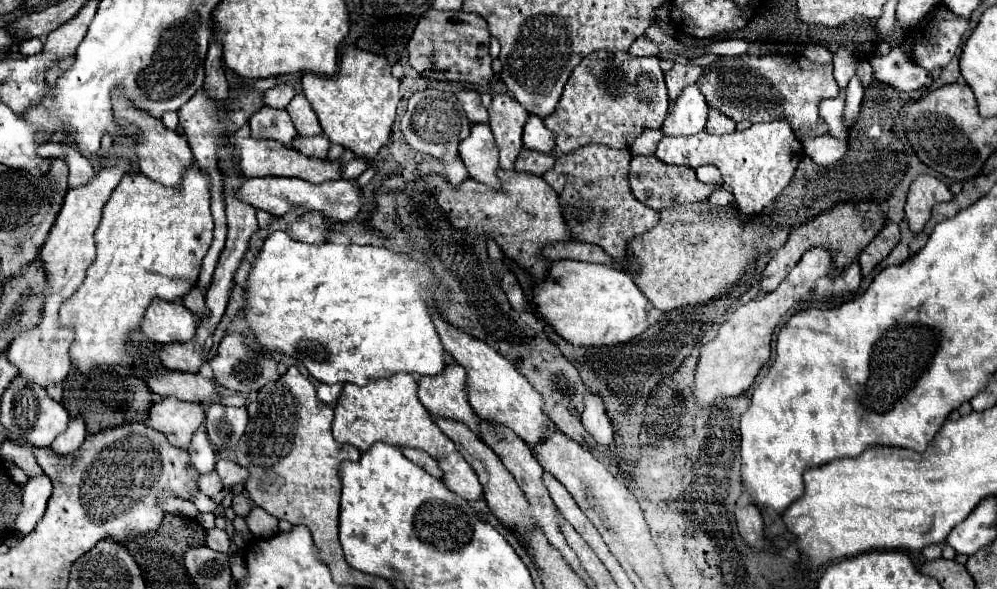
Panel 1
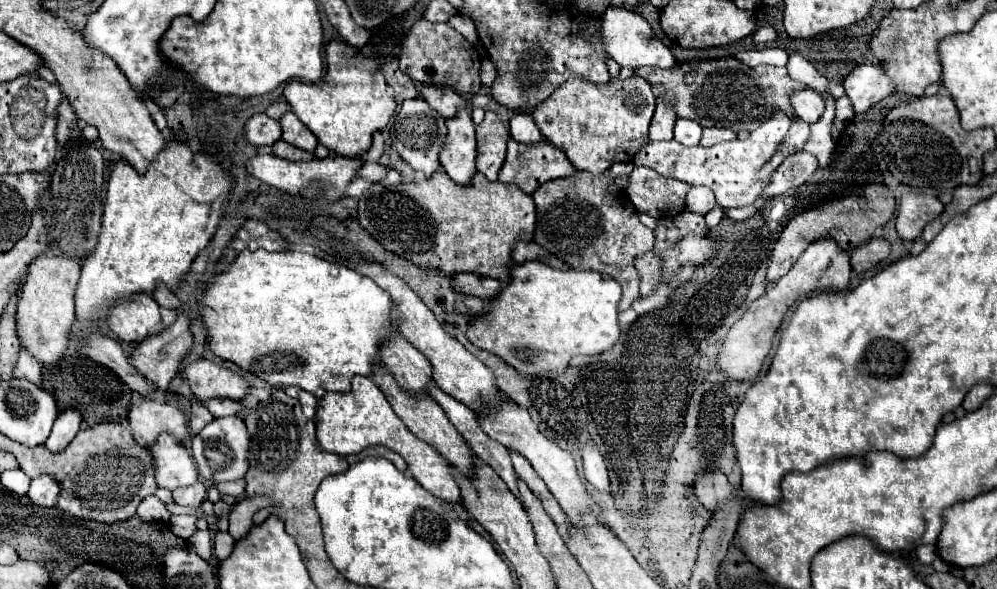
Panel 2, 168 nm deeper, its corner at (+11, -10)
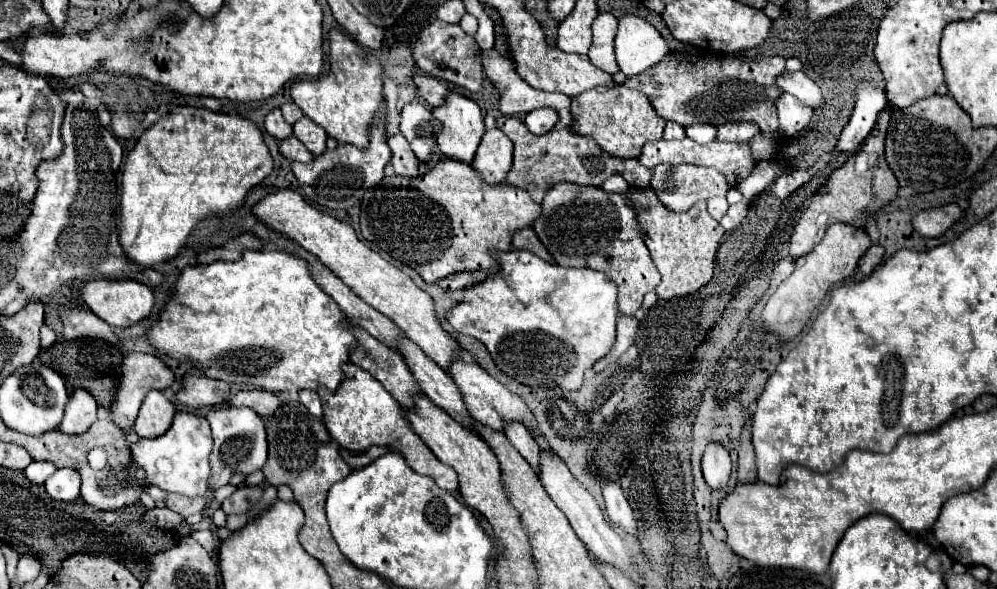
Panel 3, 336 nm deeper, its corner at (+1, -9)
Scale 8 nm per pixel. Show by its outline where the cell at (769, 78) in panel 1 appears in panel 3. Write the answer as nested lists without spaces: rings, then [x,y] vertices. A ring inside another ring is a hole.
[[[667,54],[661,62],[649,70],[627,78],[623,84],[645,94],[655,108],[655,112],[665,118],[681,124],[683,128],[699,122],[707,124],[727,124],[727,122],[757,122],[761,132],[777,132],[777,112],[775,102],[781,90],[775,84],[775,78],[785,70],[785,58],[697,58],[691,62],[685,54]]]

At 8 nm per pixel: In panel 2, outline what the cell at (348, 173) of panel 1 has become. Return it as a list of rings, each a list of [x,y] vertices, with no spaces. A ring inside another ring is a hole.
[[[365,161],[365,163],[361,165],[361,169],[357,171],[357,177],[363,177],[363,179],[375,183],[375,181],[379,181],[379,179],[385,177],[385,171],[387,171],[387,169],[385,169],[383,165],[379,165],[379,163],[371,163],[371,161]]]

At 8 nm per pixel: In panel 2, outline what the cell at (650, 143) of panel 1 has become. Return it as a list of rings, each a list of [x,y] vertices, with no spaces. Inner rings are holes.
[[[657,97],[657,109],[649,127],[649,139],[673,139],[675,125],[675,109],[669,97]]]

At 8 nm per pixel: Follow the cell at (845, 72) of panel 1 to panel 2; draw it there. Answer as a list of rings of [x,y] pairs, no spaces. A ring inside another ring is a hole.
[[[827,97],[825,99],[825,113],[819,119],[819,123],[811,125],[811,139],[803,147],[803,151],[817,157],[819,167],[827,167],[833,161],[835,143],[833,143],[833,139],[829,135],[833,119],[835,119],[835,97]]]

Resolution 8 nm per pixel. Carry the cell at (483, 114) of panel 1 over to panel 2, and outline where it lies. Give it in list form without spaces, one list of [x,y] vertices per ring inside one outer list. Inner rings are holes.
[[[425,85],[421,89],[421,95],[423,99],[435,109],[439,111],[439,115],[443,115],[445,119],[451,119],[457,115],[457,111],[461,109],[467,109],[467,101],[461,99],[455,91],[451,91],[451,87],[445,87],[445,89],[439,89],[435,85]]]

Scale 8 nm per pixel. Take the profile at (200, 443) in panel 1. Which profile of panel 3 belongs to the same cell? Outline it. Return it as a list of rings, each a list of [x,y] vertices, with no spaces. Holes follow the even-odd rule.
[[[177,412],[171,428],[161,438],[153,440],[139,438],[131,444],[133,460],[137,462],[139,468],[147,472],[147,480],[153,486],[159,486],[165,492],[183,494],[187,498],[207,494],[207,480],[211,476],[211,466],[209,466],[211,450],[213,450],[213,438],[209,422],[191,412]]]

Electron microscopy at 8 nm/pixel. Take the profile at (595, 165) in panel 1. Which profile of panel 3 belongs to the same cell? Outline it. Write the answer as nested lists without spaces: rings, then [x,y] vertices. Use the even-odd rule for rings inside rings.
[[[555,184],[543,198],[541,216],[533,222],[533,230],[557,264],[567,266],[567,268],[587,266],[591,270],[605,272],[617,284],[617,304],[619,304],[621,314],[633,316],[641,308],[643,296],[649,290],[655,290],[655,286],[659,284],[659,272],[649,256],[649,250],[645,248],[639,224],[635,220],[635,212],[621,194],[611,194],[597,186]]]

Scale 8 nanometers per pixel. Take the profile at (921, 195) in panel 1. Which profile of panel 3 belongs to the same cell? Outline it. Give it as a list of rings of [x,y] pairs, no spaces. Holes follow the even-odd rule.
[[[945,204],[939,208],[921,210],[913,218],[913,228],[927,238],[937,238],[943,232],[947,232],[959,218],[963,216],[963,210],[957,204]]]

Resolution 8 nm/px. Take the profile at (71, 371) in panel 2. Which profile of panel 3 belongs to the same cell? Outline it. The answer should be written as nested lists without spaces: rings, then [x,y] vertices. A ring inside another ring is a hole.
[[[81,338],[81,340],[65,340],[55,342],[47,350],[39,354],[41,362],[47,366],[53,366],[65,380],[69,394],[73,394],[77,388],[85,388],[91,392],[99,406],[109,408],[115,398],[115,388],[121,378],[121,360],[123,354],[117,346],[111,346],[109,342],[101,342],[97,338]]]

